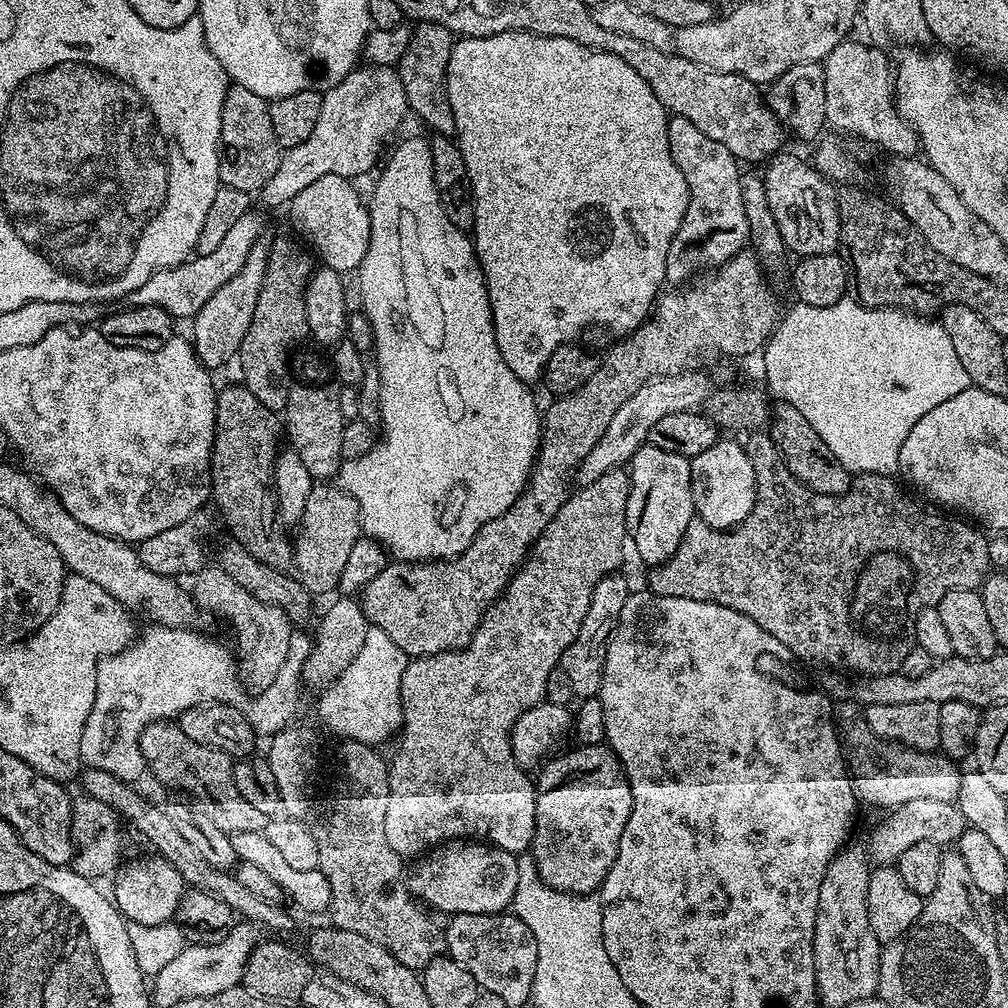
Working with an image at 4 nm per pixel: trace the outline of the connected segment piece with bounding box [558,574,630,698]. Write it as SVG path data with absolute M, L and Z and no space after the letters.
M609 574L600 579L598 586L594 586L594 594L590 598L590 610L586 610L586 618L582 618L582 626L560 655L558 667L566 670L570 677L570 686L574 686L574 697L596 698L600 695L602 678L604 677L604 663L606 650L614 630L618 626L618 614L622 614L622 606L626 606L626 598L630 585L620 577L620 574Z

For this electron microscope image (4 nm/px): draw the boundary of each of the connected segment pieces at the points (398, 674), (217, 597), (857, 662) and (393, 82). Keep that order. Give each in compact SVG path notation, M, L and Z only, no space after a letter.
M377 628L369 631L362 650L342 670L342 674L323 689L316 712L320 720L340 738L360 740L363 744L379 745L378 742L395 737L404 723L404 707L400 701L402 674L410 657L398 647L386 630Z
M205 566L194 577L194 599L201 609L213 612L224 620L229 620L236 627L235 655L238 657L239 674L243 683L252 690L265 690L276 684L278 670L282 670L282 662L290 650L290 642L294 633L294 625L287 614L273 604L258 602L254 594L242 590L230 574L226 574L218 566Z
M757 430L747 433L743 441L746 454L750 458L750 466L754 466L756 479L756 501L748 517L735 528L721 530L712 528L706 522L693 518L690 526L686 526L686 534L668 559L668 563L651 569L647 587L656 596L677 596L678 598L694 598L698 602L714 602L718 606L726 606L730 610L738 610L738 614L746 614L766 634L778 638L782 646L789 653L797 652L804 660L813 660L816 664L829 664L832 670L847 670L852 674L865 676L885 676L891 672L900 671L902 662L906 662L906 654L916 647L916 623L918 614L923 608L934 608L939 605L940 599L955 588L979 589L983 585L984 577L989 575L987 546L989 537L979 532L981 529L975 523L964 518L953 518L939 511L927 512L920 504L915 504L898 485L892 476L875 476L869 472L857 475L849 488L841 496L827 496L812 492L802 482L795 480L790 470L780 457L776 444L767 431Z
M357 67L350 74L346 74L346 78L342 78L342 82L338 82L338 86L327 89L323 93L323 98L322 114L318 118L318 126L314 126L310 138L306 138L306 142L302 142L298 146L287 149L281 155L279 170L274 174L274 178L270 178L270 182L266 182L266 186L260 189L258 196L259 199L264 199L266 207L276 208L279 204L288 206L296 195L306 189L306 186L310 186L312 182L317 181L323 175L334 174L347 178L366 175L375 166L376 155L379 154L380 147L387 142L388 136L394 135L399 130L404 115L407 117L410 112L406 90L402 86L400 73L395 67Z

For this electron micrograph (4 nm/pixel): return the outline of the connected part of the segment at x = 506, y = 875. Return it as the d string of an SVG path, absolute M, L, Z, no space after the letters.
M472 838L447 841L431 849L420 862L413 872L411 869L407 873L408 891L429 909L437 908L447 914L503 913L511 905L518 886L520 862L517 853Z

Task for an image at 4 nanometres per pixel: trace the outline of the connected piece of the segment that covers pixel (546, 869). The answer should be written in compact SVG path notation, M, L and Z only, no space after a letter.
M607 743L581 744L573 747L573 749L573 752L568 752L565 756L550 761L541 770L540 777L538 775L535 777L534 783L538 789L536 793L536 833L532 839L530 855L535 863L536 873L551 888L559 888L562 892L571 892L573 894L592 894L604 883L610 866L614 866L614 862L618 858L618 846L622 838L622 830L626 830L626 822L630 822L630 814L632 813L632 791L628 785L628 779L624 776L624 767L621 766L619 758L613 754Z

